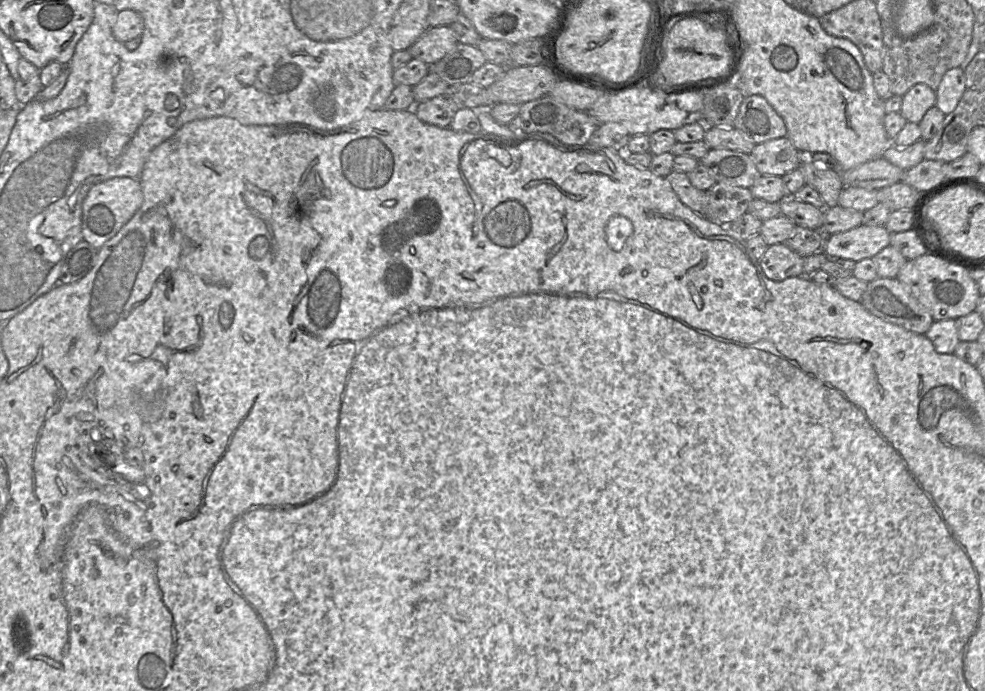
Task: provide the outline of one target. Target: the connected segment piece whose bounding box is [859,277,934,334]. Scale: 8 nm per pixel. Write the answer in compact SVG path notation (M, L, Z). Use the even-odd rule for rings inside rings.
M877 277L868 282L859 302L876 317L917 334L925 334L934 322L930 313L897 278Z

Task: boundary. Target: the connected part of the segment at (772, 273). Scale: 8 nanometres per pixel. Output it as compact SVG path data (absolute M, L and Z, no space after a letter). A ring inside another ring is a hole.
M779 243L768 246L759 266L768 279L783 281L803 275L804 258L788 245Z

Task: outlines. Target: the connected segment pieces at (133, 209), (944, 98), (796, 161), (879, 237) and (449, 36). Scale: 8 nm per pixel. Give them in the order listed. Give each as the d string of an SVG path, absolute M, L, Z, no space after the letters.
M117 177L95 185L82 206L83 240L99 250L131 220L143 203L142 187L138 178Z
M960 67L945 72L935 90L935 106L947 115L955 110L965 90L965 75Z
M786 136L756 144L750 156L761 175L780 177L799 168L805 158Z
M861 224L845 232L825 235L822 251L831 259L858 262L872 258L890 245L891 233L885 226Z
M450 26L430 27L407 50L413 59L433 64L455 50L458 40Z

